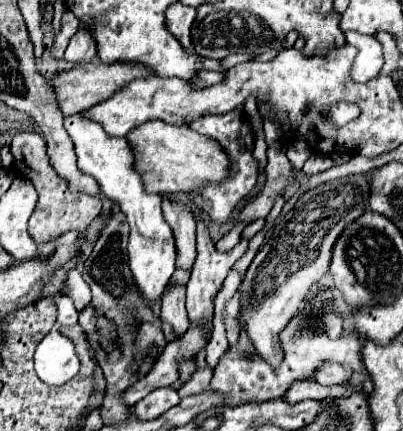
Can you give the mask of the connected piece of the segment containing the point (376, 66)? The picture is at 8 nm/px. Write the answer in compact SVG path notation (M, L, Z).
M346 31L344 35L346 35L346 43L350 43L358 49L358 55L352 63L350 79L354 79L358 83L366 83L366 81L374 79L374 75L380 73L380 69L384 65L382 45L374 37L368 37L362 33Z

